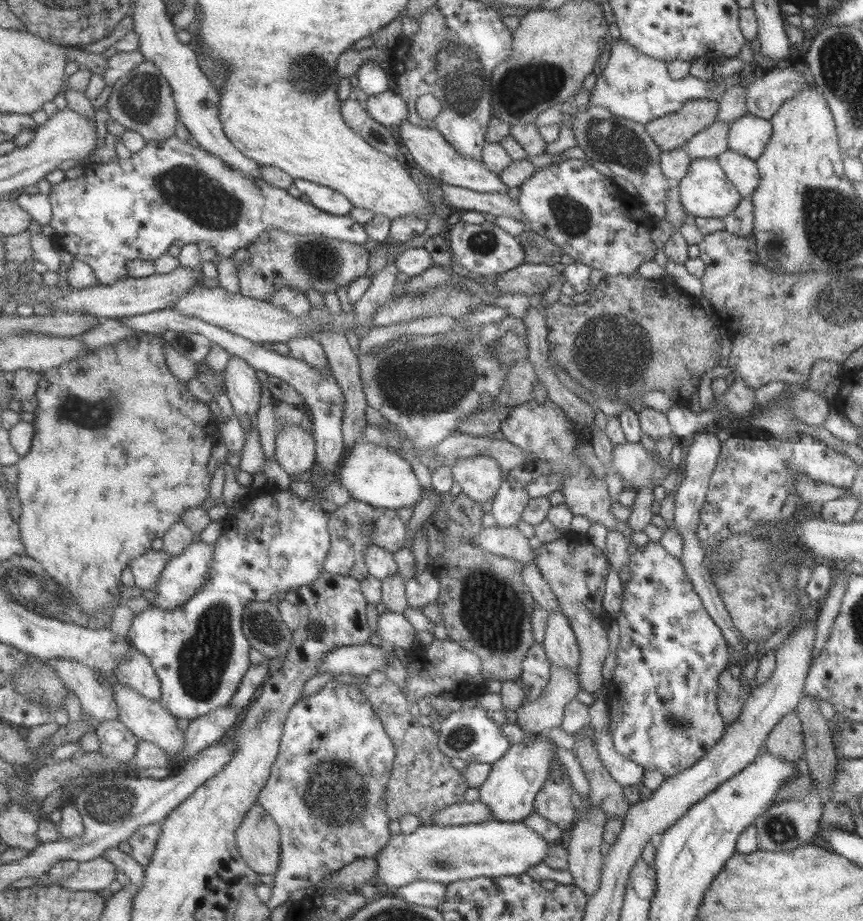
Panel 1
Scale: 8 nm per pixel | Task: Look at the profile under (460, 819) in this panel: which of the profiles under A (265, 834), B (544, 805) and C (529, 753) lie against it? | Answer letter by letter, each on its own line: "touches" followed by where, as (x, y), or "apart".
A: apart
B: apart
C: touches (487, 808)

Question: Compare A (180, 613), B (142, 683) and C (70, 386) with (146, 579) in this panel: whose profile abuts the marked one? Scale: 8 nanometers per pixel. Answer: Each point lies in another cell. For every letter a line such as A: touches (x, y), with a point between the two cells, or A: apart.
A: apart
B: apart
C: touches (140, 556)

